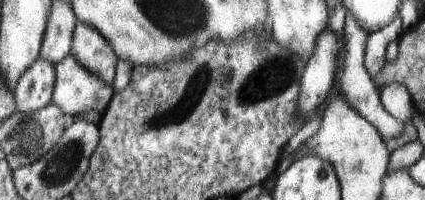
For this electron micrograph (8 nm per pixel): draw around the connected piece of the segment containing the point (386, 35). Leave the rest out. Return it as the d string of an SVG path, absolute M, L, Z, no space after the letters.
M397 17L387 27L369 35L367 47L365 47L364 64L367 73L371 75L371 81L375 83L375 77L383 69L386 62L386 49L393 40L398 40L402 33L401 20Z

